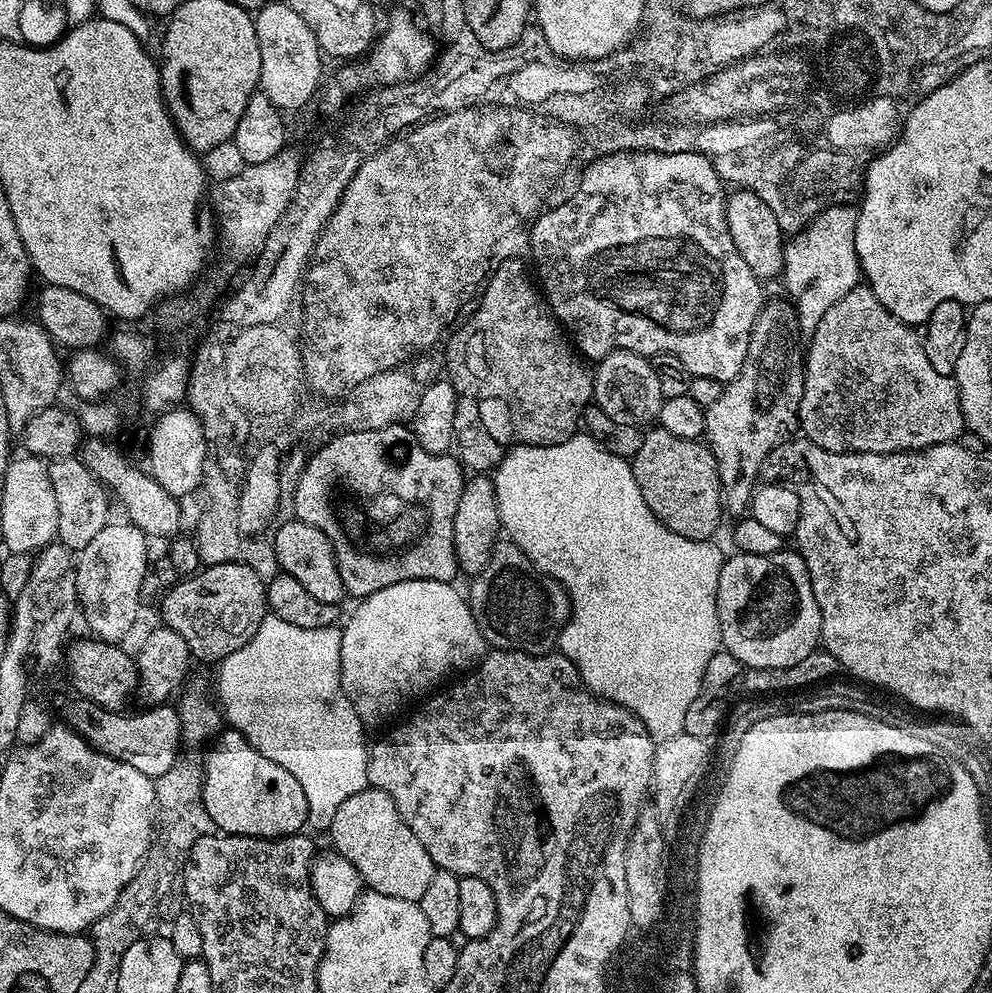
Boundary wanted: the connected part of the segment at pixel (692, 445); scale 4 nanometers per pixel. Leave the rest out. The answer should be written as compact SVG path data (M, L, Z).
M652 426L641 435L640 445L630 463L634 482L638 482L646 506L650 506L653 514L671 532L691 540L712 540L715 537L722 513L722 489L720 471L707 443L674 438L670 430Z

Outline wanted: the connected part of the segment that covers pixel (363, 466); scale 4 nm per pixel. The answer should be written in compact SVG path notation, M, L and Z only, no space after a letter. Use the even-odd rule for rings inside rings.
M403 423L387 424L378 429L362 429L360 431L344 430L333 435L333 440L328 440L320 449L313 451L307 459L300 476L295 477L296 484L296 512L295 519L306 522L310 526L318 526L322 534L326 534L332 548L336 551L338 570L342 574L344 591L349 597L363 598L382 590L386 586L394 586L403 580L433 580L443 584L452 584L458 576L460 567L454 554L454 510L458 506L458 498L464 489L466 479L465 469L459 459L452 454L437 454L427 452L417 442L411 427Z

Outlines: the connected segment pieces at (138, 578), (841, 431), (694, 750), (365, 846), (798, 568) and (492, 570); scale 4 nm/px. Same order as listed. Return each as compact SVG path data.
M131 521L110 522L89 545L79 549L74 571L80 614L97 639L107 644L125 643L140 608L140 594L148 570L148 538Z
M867 286L854 287L850 290L850 294L846 294L846 298L834 302L834 306L830 306L830 310L822 314L822 322L818 322L818 326L811 329L812 341L806 344L804 389L798 417L799 427L801 429L804 427L803 435L831 452L919 452L921 448L929 448L935 444L951 444L959 441L966 428L964 415L960 409L960 391L951 375L943 376L932 365L932 360L928 357L928 352L916 332L919 331L913 325L904 324L898 318L894 318L894 314L890 314L890 310L886 310L886 306L878 302L872 289Z
M683 731L674 738L666 738L656 744L656 753L652 759L652 782L654 785L654 796L656 792L656 812L665 833L672 834L680 828L682 817L693 803L692 795L696 792L696 787L704 780L704 771L710 768L710 744L709 741L699 736L691 736Z
M369 786L346 798L338 806L338 810L334 810L334 818L326 832L327 835L332 835L331 847L336 853L346 858L346 862L350 862L354 870L358 870L361 881L378 894L418 902L426 892L426 886L430 886L430 878L434 878L434 874L438 871L437 865L432 863L430 854L426 854L426 846L422 846L422 842L414 838L414 830L410 830L402 814L398 814L398 806L394 806L394 798L390 798L390 794L386 794L386 790L381 788Z
M781 550L774 554L736 552L724 561L718 574L718 626L723 651L734 654L745 669L756 667L790 667L801 662L821 643L820 611L810 586L810 574L799 551Z
M511 542L497 543L492 552L490 562L478 573L471 577L472 584L466 588L468 607L472 609L478 630L482 630L485 645L501 652L525 652L541 656L544 652L553 651L557 647L560 631L572 614L572 604L568 601L568 591L557 580L541 575L533 568L530 558L517 544Z

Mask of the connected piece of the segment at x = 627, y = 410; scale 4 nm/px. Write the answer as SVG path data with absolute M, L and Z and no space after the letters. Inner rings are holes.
M621 348L605 356L595 365L592 378L592 400L595 407L610 414L614 422L637 430L651 425L659 417L665 402L662 389L658 387L658 378L652 369L651 359Z

